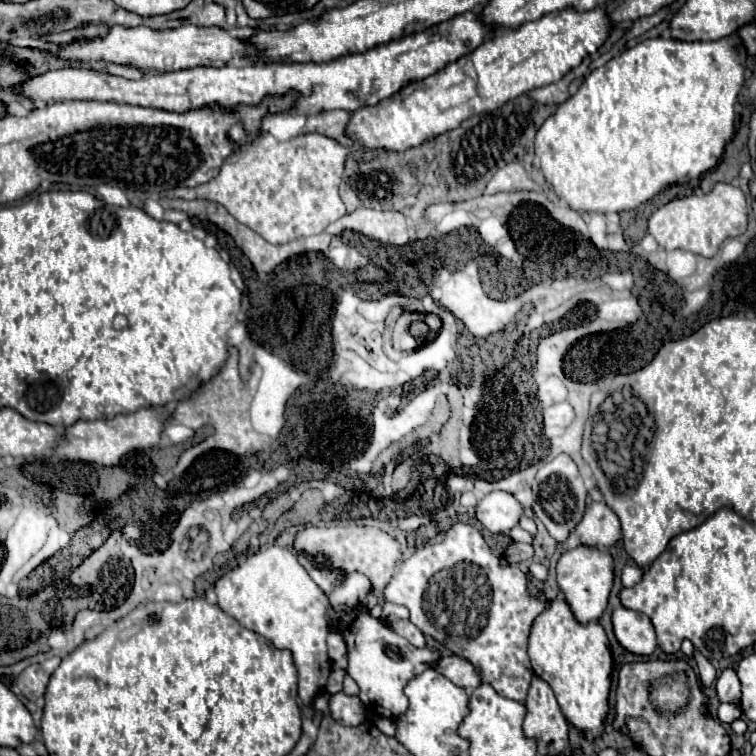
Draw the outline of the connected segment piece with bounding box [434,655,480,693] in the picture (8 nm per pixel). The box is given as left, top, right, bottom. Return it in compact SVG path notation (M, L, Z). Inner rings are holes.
M450 655L450 657L442 657L434 669L444 675L446 679L450 679L454 685L466 689L468 693L474 691L478 685L480 685L480 679L478 679L478 673L474 671L472 663L456 657L456 655Z

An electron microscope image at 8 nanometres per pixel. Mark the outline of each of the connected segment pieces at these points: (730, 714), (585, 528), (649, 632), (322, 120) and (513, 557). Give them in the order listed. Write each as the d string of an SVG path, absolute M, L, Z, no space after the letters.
M722 703L722 705L718 707L718 719L720 719L722 723L732 723L732 721L736 721L736 719L740 719L740 717L742 717L740 707L730 707L728 703Z
M592 503L582 521L574 527L580 545L586 547L612 547L620 539L620 521L604 503Z
M618 607L612 613L612 627L618 643L634 655L652 655L656 649L656 633L650 619L642 613Z
M322 111L320 115L307 117L304 131L318 131L324 135L330 135L332 139L338 139L340 143L350 143L350 135L346 135L346 127L350 123L348 111Z
M512 543L512 545L506 549L506 559L508 559L508 563L528 561L532 555L534 555L534 549L532 549L532 545L528 545L528 543Z

